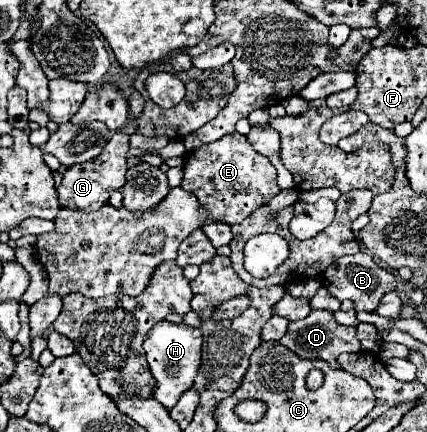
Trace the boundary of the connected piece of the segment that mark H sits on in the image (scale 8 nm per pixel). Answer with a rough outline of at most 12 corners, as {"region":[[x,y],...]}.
{"region":[[168,320],[146,334],[152,396],[172,410],[200,368],[202,332]]}

